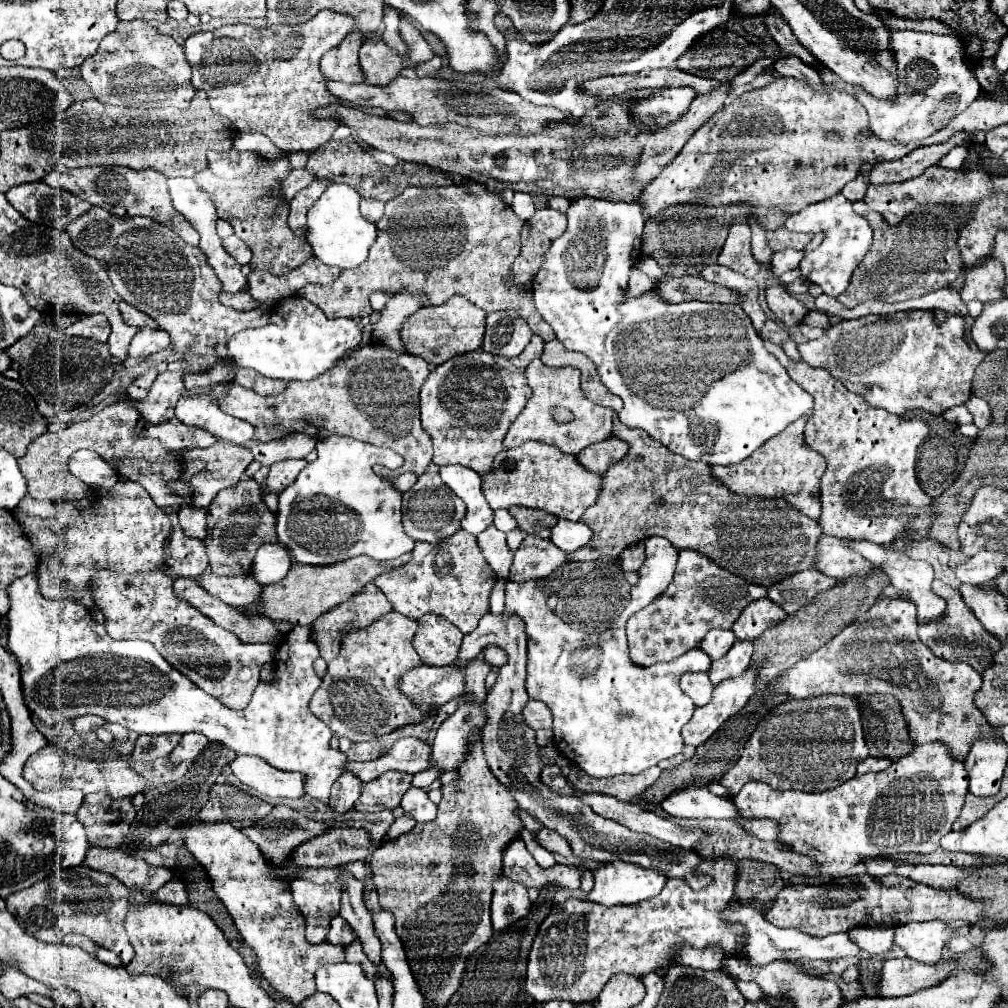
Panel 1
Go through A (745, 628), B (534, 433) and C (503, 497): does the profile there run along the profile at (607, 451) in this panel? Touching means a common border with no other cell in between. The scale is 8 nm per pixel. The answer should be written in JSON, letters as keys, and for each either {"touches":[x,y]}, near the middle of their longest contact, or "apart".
{"A":"apart","B":{"touches":[594,443]},"C":{"touches":[587,467]}}

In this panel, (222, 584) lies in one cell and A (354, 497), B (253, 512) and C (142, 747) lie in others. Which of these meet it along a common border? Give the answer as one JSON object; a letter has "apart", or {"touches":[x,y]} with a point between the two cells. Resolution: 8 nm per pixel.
{"A":{"touches":[255,580]},"B":{"touches":[227,575]},"C":"apart"}

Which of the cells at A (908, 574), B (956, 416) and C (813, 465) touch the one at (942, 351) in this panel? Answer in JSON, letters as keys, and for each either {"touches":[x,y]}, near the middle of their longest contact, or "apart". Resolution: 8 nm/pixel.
{"A":"apart","B":{"touches":[950,407]},"C":"apart"}

